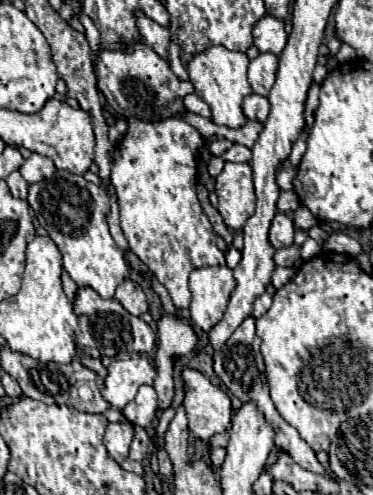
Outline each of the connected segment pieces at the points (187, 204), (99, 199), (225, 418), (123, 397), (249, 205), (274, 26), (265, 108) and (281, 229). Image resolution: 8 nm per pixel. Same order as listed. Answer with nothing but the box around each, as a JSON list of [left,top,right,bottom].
[[111,118,225,310],[27,170,129,298],[183,370,233,440],[103,354,157,410],[215,162,255,230],[253,14,287,56],[243,94,269,122],[269,212,295,250]]

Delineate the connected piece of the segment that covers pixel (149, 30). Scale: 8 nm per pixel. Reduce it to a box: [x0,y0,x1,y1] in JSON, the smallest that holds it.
[137,12,169,60]

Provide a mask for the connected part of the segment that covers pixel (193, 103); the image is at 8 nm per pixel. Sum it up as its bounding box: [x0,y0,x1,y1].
[183,94,209,118]

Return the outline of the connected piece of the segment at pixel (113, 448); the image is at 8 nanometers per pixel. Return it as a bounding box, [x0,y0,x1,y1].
[105,422,133,464]

